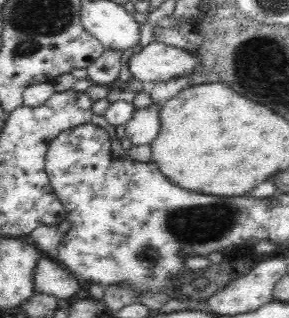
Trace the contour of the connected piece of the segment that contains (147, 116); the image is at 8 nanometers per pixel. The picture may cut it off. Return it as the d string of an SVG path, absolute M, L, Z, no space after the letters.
M151 100L149 106L134 108L131 118L124 124L124 136L128 138L132 146L150 144L160 131L159 113L165 102Z

